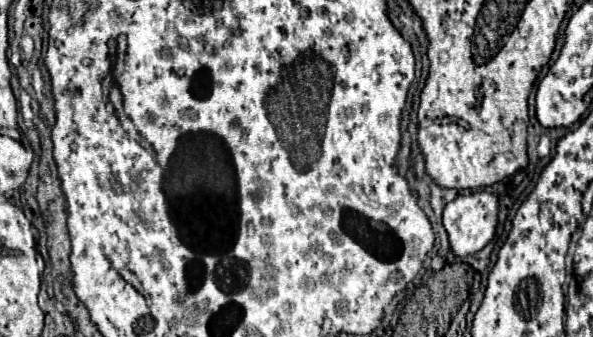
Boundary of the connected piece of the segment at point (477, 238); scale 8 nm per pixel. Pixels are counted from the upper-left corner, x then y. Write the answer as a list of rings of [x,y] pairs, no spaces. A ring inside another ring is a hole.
[[[472,192],[472,194],[456,196],[452,202],[444,206],[442,224],[448,232],[450,250],[454,256],[474,254],[494,238],[496,224],[498,224],[498,198],[490,192]]]

